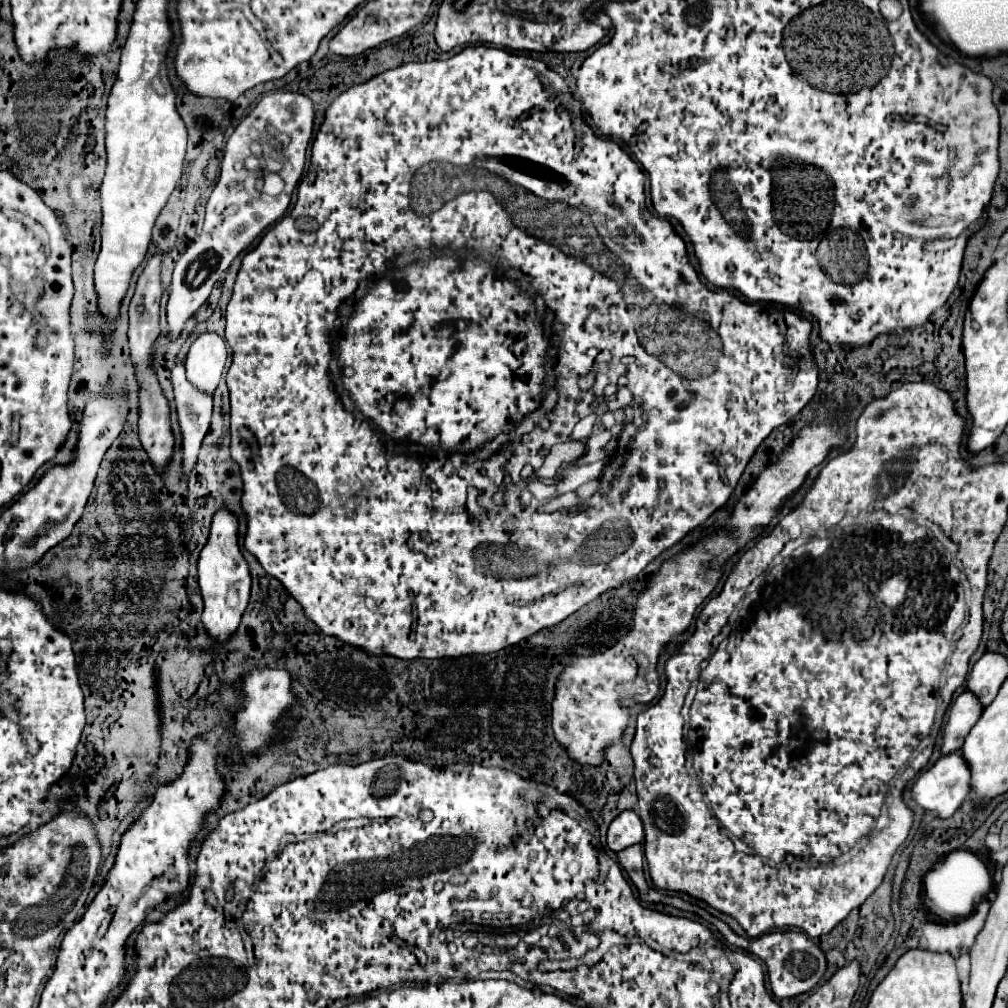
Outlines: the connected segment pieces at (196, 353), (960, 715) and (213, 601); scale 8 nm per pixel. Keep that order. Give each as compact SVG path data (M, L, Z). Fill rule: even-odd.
M213 332L199 334L199 338L191 344L185 358L187 380L195 388L203 390L203 394L213 396L221 380L227 354L229 354L229 346L219 334Z
M969 690L961 692L949 712L949 722L945 726L941 754L959 750L963 746L965 736L975 726L975 722L981 718L981 714L983 714L983 704L979 702L979 698L975 698Z
M221 506L213 514L209 538L199 554L197 570L199 570L201 596L205 600L205 612L203 612L201 620L205 624L207 634L211 638L223 642L237 630L241 614L245 612L247 602L249 602L249 592L251 592L251 572L247 566L247 560L243 558L243 554L239 550L239 518L227 506ZM231 590L235 590L235 594L237 594L235 606L229 606L229 602L227 602Z

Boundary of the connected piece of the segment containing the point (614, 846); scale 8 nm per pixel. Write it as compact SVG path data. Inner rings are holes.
M633 810L621 812L609 824L609 830L607 830L607 846L613 852L619 852L619 850L623 850L623 848L627 848L631 844L637 844L643 838L645 838L645 832L643 832L641 818Z

